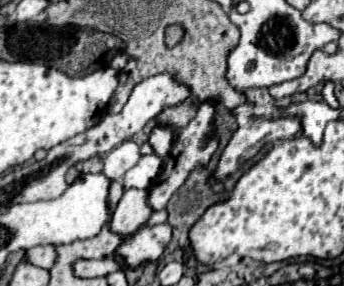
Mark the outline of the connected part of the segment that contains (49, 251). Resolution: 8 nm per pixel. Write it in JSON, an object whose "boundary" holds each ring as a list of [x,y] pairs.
{"boundary":[[[41,245],[41,247],[33,247],[25,251],[23,261],[35,265],[35,267],[43,267],[43,269],[51,269],[53,263],[57,259],[57,249],[53,245]]]}

